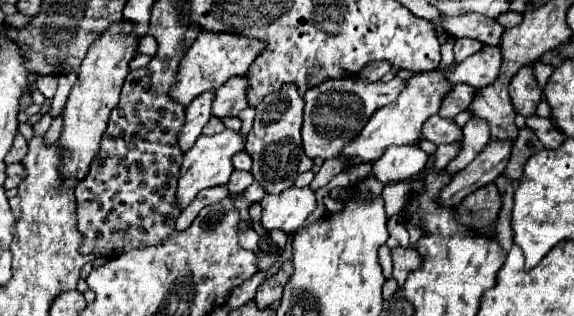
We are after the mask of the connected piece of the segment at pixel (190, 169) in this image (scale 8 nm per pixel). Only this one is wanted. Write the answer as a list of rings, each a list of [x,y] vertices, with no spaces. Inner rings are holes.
[[[225,128],[221,134],[213,134],[213,136],[199,136],[195,146],[191,150],[185,152],[185,160],[181,166],[181,174],[179,174],[179,188],[177,188],[177,204],[181,208],[187,208],[191,204],[191,200],[203,190],[203,188],[211,188],[211,186],[219,186],[219,184],[227,184],[231,172],[233,172],[233,162],[231,158],[243,150],[247,136],[243,136],[241,132],[229,130]]]

